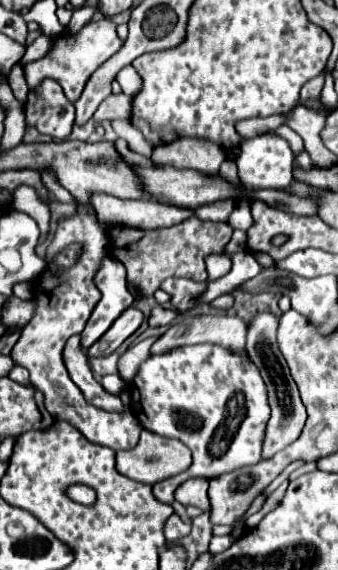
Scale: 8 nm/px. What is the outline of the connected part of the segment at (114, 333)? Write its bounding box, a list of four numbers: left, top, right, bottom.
[88,307,144,357]

